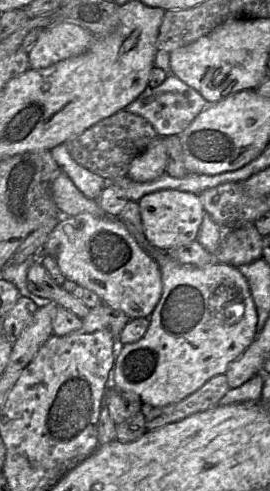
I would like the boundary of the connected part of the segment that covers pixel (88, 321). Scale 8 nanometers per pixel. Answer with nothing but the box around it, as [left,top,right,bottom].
[80,304,131,343]

